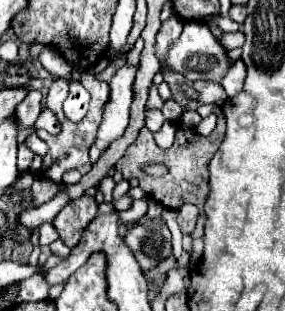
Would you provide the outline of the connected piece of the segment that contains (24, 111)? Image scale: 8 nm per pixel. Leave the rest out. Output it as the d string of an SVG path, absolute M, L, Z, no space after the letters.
M28 90L26 98L16 108L16 122L22 128L34 126L38 120L38 114L42 112L42 94L40 90Z

